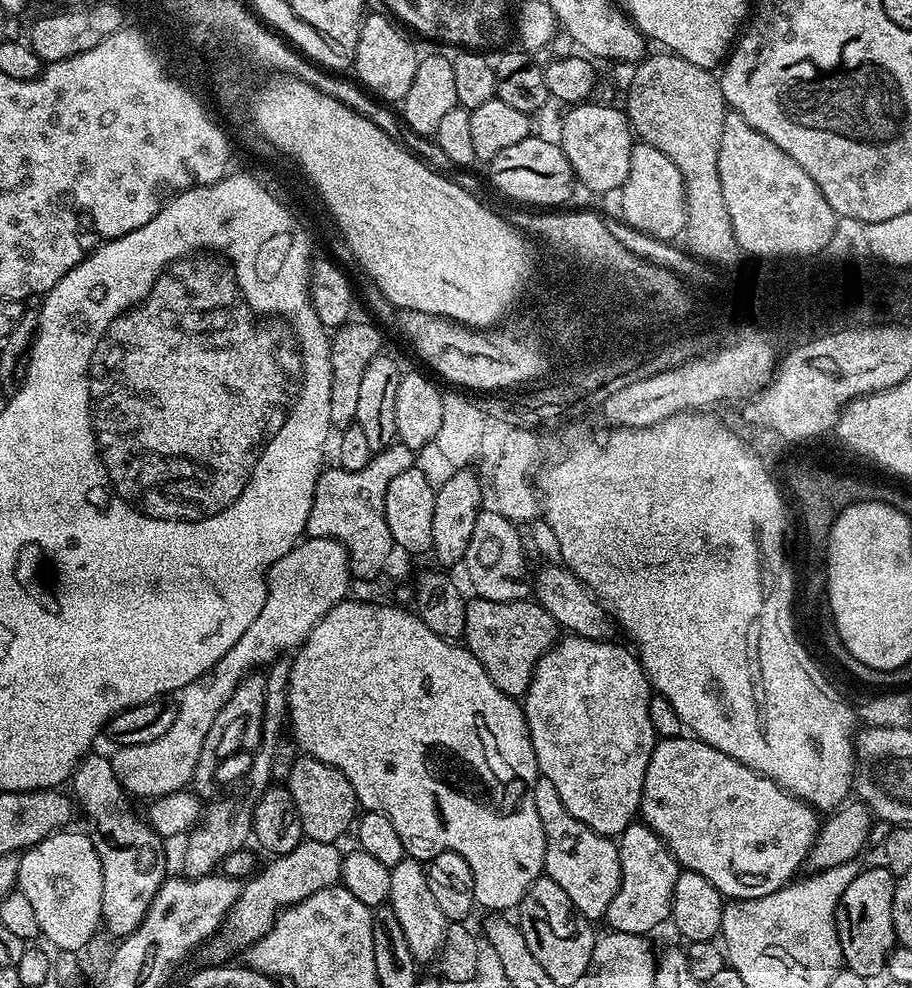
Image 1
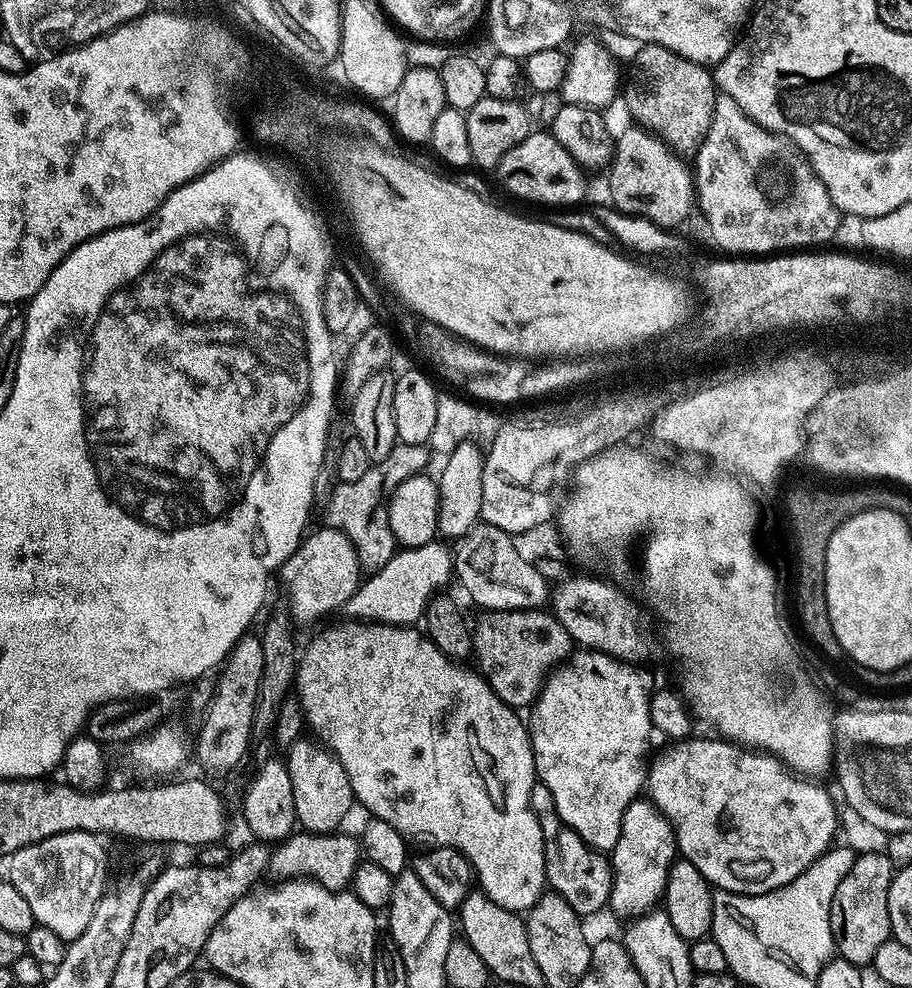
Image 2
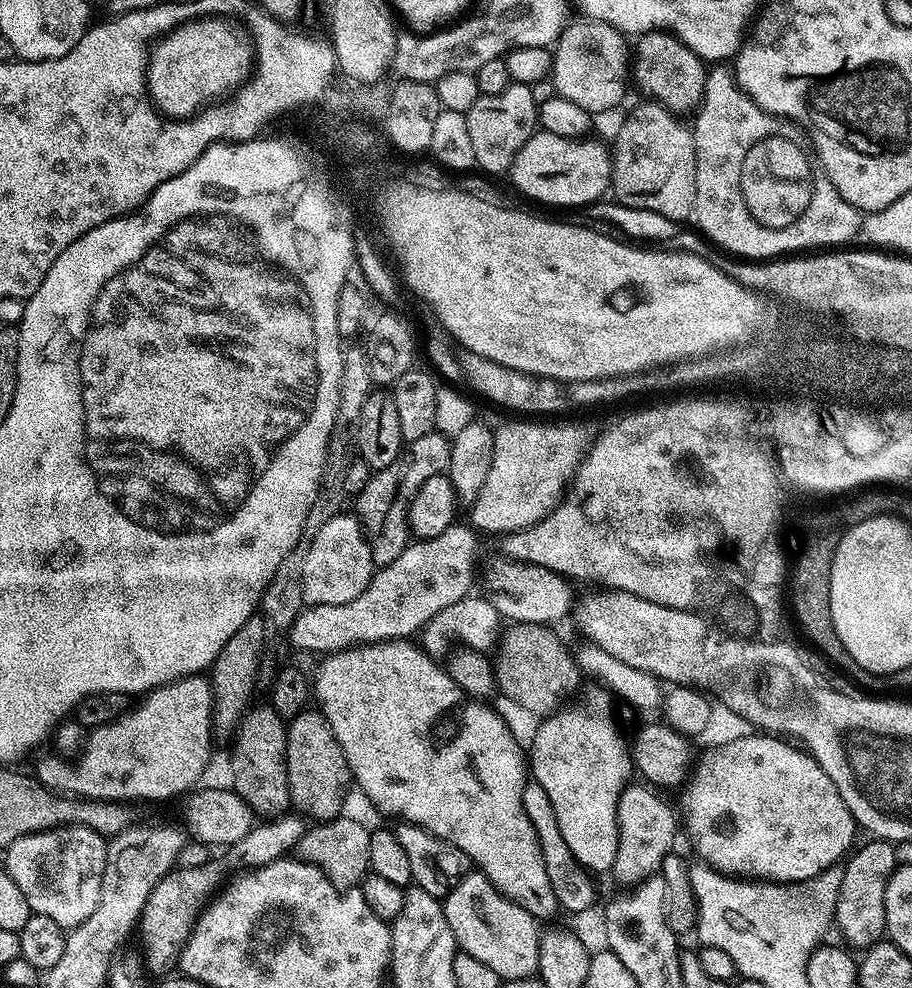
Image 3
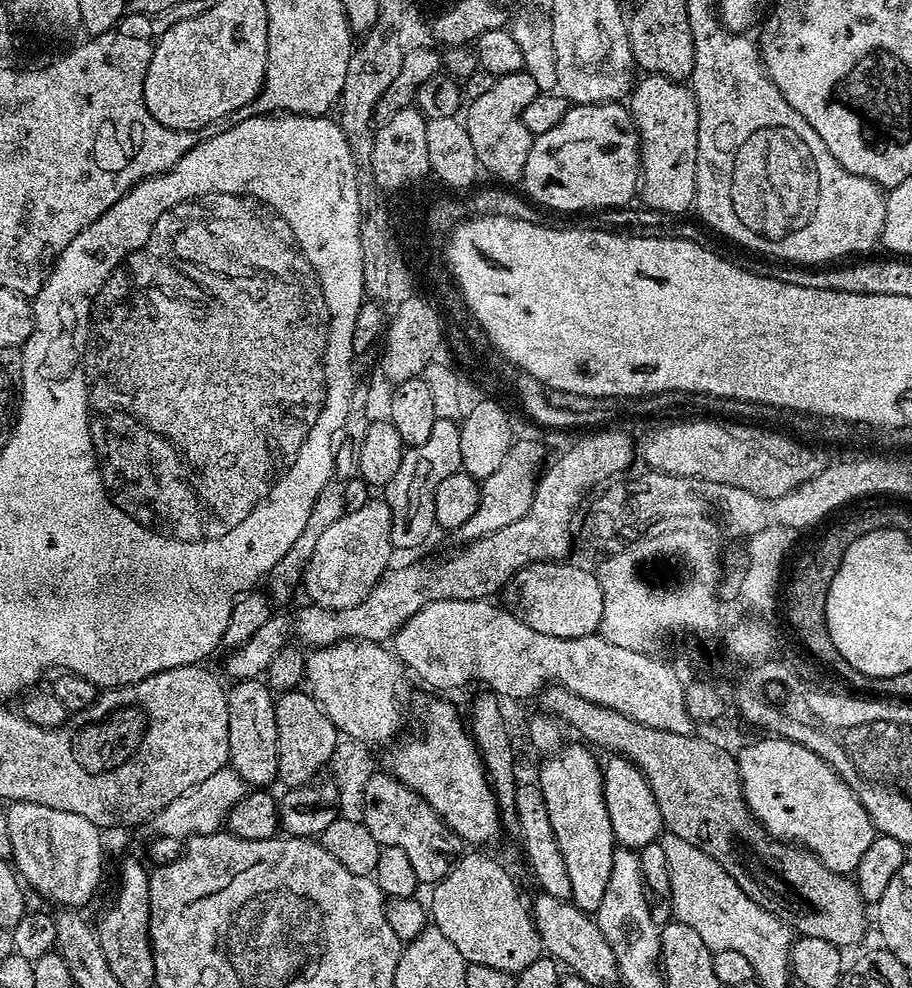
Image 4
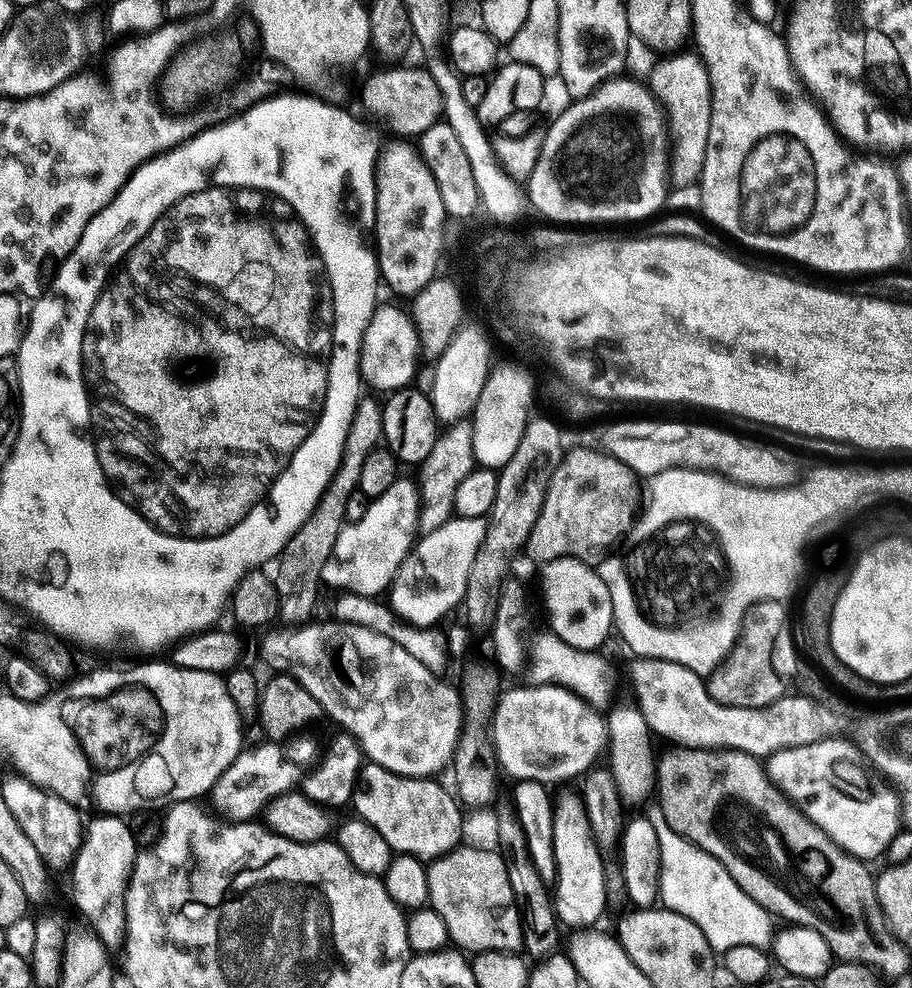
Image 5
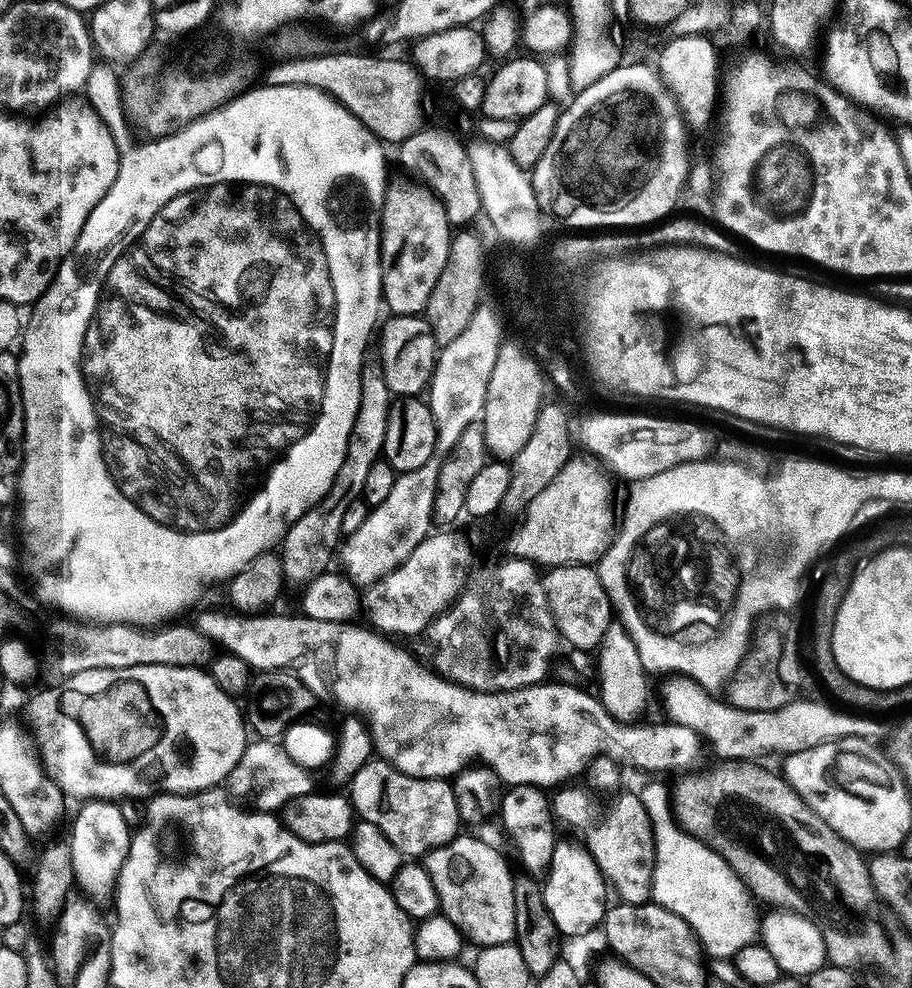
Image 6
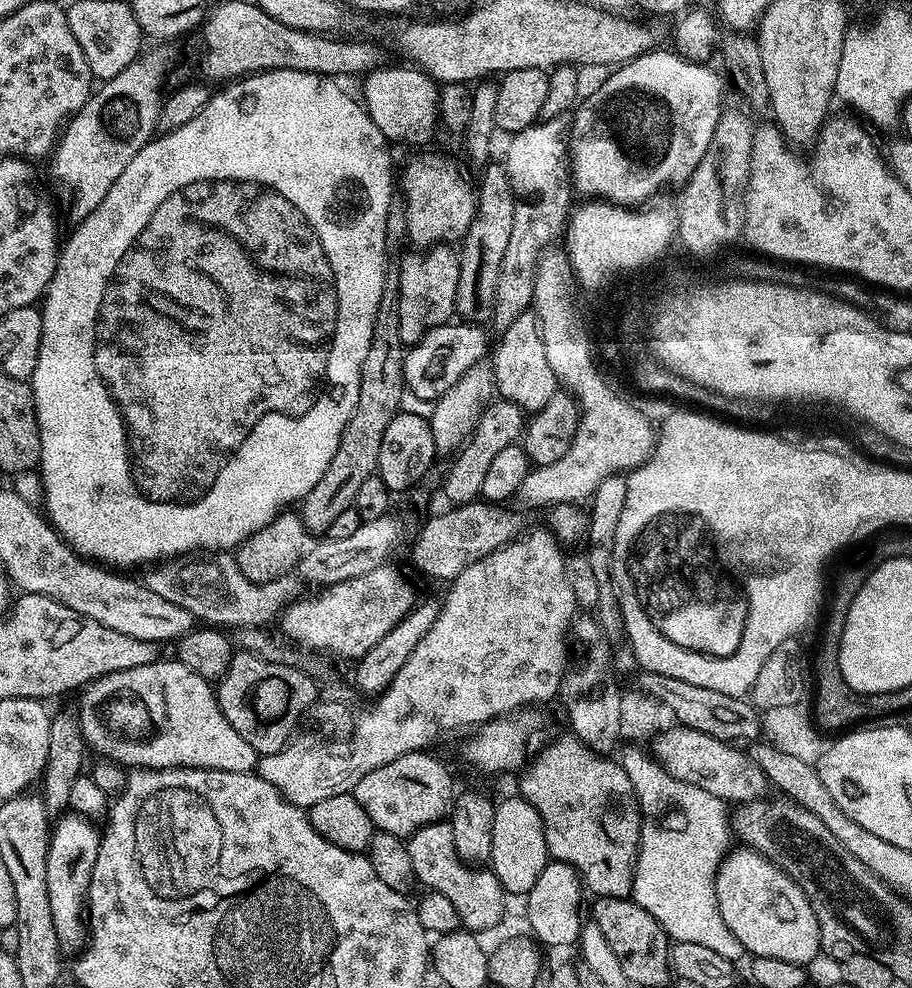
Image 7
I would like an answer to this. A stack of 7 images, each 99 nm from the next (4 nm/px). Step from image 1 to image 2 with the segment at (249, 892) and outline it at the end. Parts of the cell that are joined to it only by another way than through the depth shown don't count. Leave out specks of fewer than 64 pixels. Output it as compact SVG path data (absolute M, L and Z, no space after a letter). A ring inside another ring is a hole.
M344 830L334 832L293 831L285 840L272 848L268 863L271 875L276 878L307 878L317 880L326 890L343 892L351 885L354 872L362 863L360 841L355 835L347 836Z

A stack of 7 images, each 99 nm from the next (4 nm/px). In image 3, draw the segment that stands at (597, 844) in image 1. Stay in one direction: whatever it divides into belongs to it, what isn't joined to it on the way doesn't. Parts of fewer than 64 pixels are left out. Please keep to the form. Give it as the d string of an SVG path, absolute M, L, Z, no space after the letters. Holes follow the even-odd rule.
M535 782L525 783L522 790L522 810L526 812L526 818L530 826L534 828L534 834L538 840L538 846L542 852L542 862L546 864L546 875L550 878L550 886L554 889L554 898L558 898L561 909L568 912L584 912L596 900L596 888L592 885L592 879L570 854L570 846L566 846L566 838L562 838L562 830L558 830L558 818L554 818L554 806L550 806L550 798L546 798L546 790Z

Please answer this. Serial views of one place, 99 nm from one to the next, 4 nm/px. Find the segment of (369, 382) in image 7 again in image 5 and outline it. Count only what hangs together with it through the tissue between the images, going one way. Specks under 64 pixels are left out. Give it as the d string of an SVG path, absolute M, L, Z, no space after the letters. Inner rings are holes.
M365 395L356 404L354 418L350 422L350 430L346 434L344 453L340 459L340 465L332 476L332 481L326 486L318 506L302 522L302 526L286 542L284 549L280 551L278 563L275 565L274 579L278 598L280 599L279 623L284 626L299 626L307 624L313 619L312 611L316 608L316 595L322 589L322 566L330 558L334 550L334 542L338 538L341 528L346 521L346 498L354 494L360 487L360 475L362 474L362 462L375 448L381 447L384 438L384 427L382 426L382 414L384 413L381 401L375 395ZM373 396L373 397L372 397ZM280 564L280 565L279 565Z

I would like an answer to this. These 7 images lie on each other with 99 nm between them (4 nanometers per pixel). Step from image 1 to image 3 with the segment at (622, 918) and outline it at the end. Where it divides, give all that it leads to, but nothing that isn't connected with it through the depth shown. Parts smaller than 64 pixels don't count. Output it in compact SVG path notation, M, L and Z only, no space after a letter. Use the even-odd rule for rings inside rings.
M629 783L624 791L620 794L618 802L618 810L616 811L616 821L618 822L618 854L616 861L611 870L613 877L632 884L642 880L649 879L653 874L659 873L660 863L673 851L672 843L676 840L676 820L678 824L678 816L672 813L672 808L657 794L651 787L645 786L643 783Z

